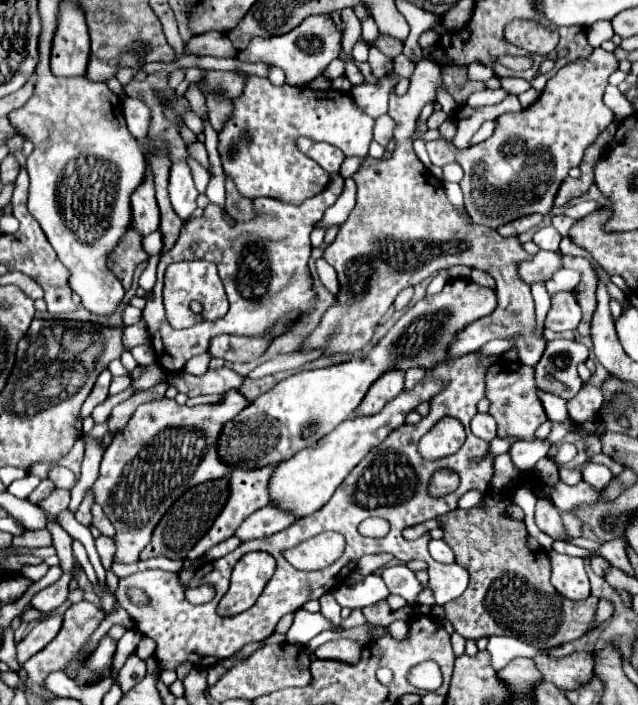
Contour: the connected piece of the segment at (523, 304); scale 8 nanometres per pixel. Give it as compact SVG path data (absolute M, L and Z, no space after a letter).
M422 58L412 74L410 90L404 96L396 96L392 90L388 116L396 122L396 150L388 160L370 168L360 168L354 174L358 186L356 206L340 226L336 240L324 252L326 262L338 272L340 292L334 304L324 312L316 330L302 342L300 350L322 348L324 356L334 356L338 352L354 354L362 350L401 290L416 286L448 266L466 264L470 268L482 268L496 278L498 308L490 316L474 320L456 332L456 340L448 346L448 356L456 358L468 354L494 338L516 338L522 364L534 366L540 360L546 342L532 334L536 326L534 300L530 286L526 286L516 272L518 262L532 256L522 250L518 238L504 238L496 230L484 226L466 226L448 202L442 182L414 154L412 134L416 130L416 118L428 102L436 102L438 88L448 90L442 84L440 66Z

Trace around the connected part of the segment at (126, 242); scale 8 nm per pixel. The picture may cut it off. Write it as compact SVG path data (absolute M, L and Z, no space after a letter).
M126 232L108 256L108 270L122 282L124 290L130 290L134 270L144 260L148 260L148 254L142 250L142 236Z

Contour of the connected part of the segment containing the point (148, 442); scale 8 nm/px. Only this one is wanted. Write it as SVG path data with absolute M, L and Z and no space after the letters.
M230 390L228 396L224 396L224 404L212 404L212 406L180 406L176 400L160 398L154 402L146 402L138 406L138 410L132 414L128 424L124 426L122 434L116 432L112 444L104 452L102 464L100 464L100 476L92 488L94 492L94 502L102 506L104 514L116 528L116 554L114 562L130 564L138 562L138 554L142 548L152 540L152 532L160 518L168 512L168 508L192 486L218 480L218 478L228 478L232 468L224 468L220 464L220 458L216 454L216 436L220 434L220 428L244 408L248 400L238 392Z

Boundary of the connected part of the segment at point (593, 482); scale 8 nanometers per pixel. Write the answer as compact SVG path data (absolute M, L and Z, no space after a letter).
M590 458L584 462L584 482L588 482L590 486L594 486L596 492L598 492L598 496L606 494L606 488L610 484L610 480L612 480L612 472L606 466L596 464Z

